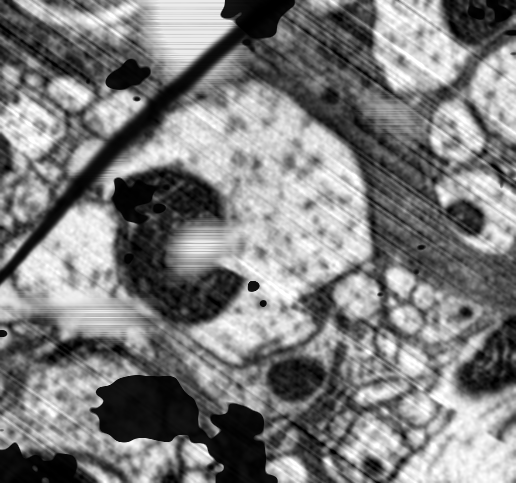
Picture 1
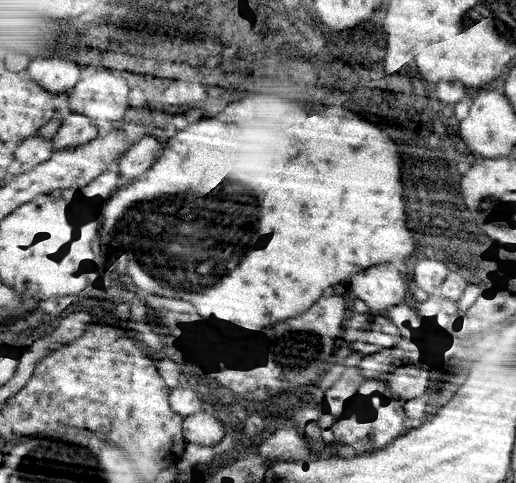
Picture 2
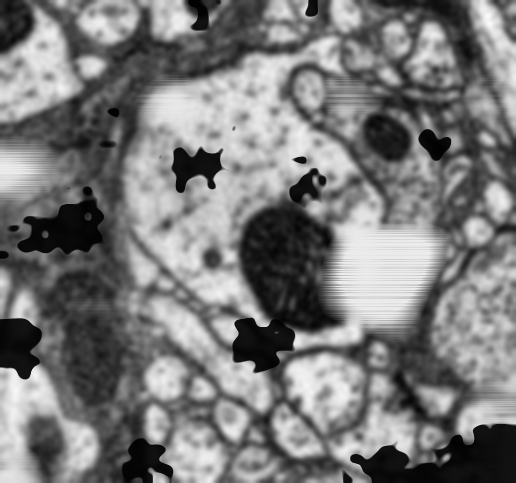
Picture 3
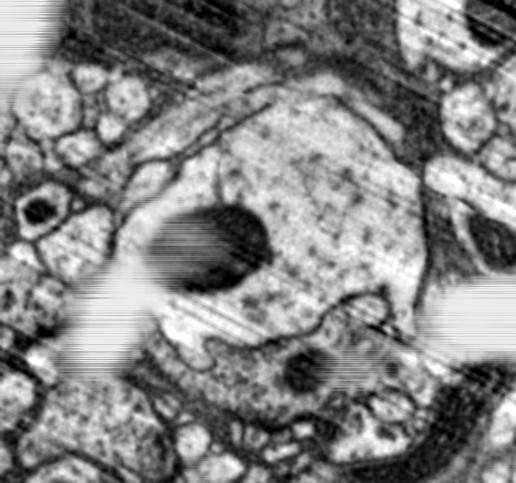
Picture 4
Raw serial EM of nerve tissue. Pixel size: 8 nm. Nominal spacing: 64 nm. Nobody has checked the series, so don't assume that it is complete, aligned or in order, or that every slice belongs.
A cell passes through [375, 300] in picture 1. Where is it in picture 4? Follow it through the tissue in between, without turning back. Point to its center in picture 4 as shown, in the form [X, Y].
[368, 310]

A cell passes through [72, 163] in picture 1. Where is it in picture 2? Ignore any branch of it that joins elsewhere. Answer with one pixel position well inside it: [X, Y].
[78, 130]

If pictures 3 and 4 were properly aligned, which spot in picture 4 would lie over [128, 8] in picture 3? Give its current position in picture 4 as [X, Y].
[473, 146]

